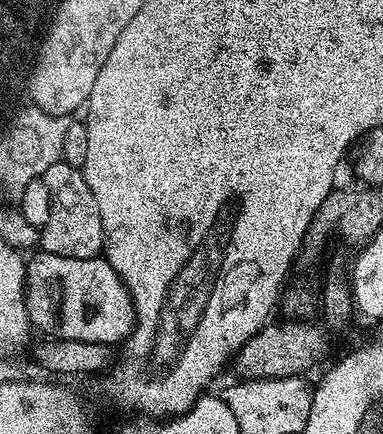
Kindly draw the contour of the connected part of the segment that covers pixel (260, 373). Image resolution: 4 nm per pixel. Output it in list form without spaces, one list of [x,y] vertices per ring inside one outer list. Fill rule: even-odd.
[[[291,319],[283,322],[283,325],[275,324],[275,321],[267,323],[264,328],[256,333],[251,339],[244,344],[244,347],[235,355],[233,364],[235,363],[237,371],[242,378],[246,380],[258,379],[277,379],[282,377],[302,376],[306,374],[313,365],[317,364],[327,351],[326,332],[307,321]]]

